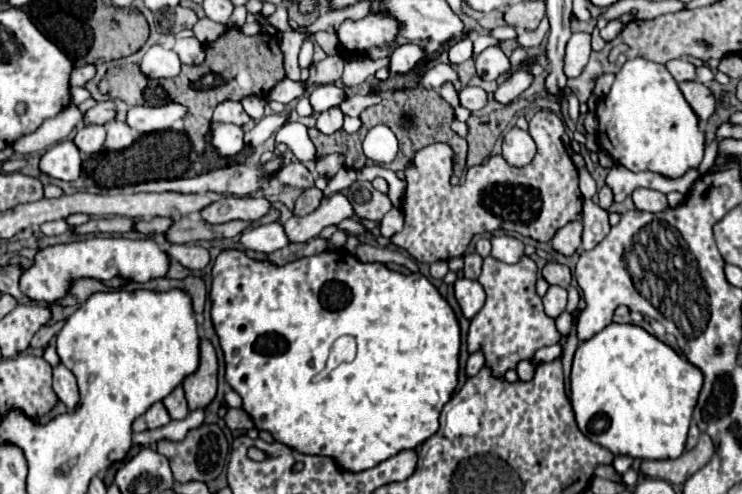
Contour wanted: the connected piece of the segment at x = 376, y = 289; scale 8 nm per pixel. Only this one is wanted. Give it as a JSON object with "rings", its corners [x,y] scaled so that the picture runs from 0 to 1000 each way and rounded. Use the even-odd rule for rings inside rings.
{"rings":[[[299,506],[296,518],[288,530],[286,543],[286,587],[283,587],[283,607],[286,607],[286,648],[291,676],[296,684],[296,700],[302,713],[305,729],[305,769],[307,777],[323,798],[326,806],[326,826],[337,838],[342,850],[345,866],[361,870],[372,895],[380,895],[407,919],[431,919],[431,923],[445,923],[453,931],[458,951],[464,955],[491,955],[504,947],[507,939],[523,931],[526,923],[536,919],[539,911],[558,911],[566,899],[571,899],[580,883],[588,879],[590,870],[590,842],[596,822],[609,806],[615,781],[617,781],[617,721],[620,721],[620,656],[606,623],[606,615],[593,599],[593,591],[571,563],[566,551],[561,555],[539,555],[518,534],[491,534],[480,526],[469,506],[447,506],[447,510],[434,510],[418,522],[404,522],[396,526],[385,538],[369,538],[356,526],[340,526],[323,506]],[[472,676],[482,692],[482,717],[474,729],[474,737],[458,737],[458,749],[447,749],[442,769],[423,769],[439,741],[439,729],[445,721],[447,696],[456,680]]]}

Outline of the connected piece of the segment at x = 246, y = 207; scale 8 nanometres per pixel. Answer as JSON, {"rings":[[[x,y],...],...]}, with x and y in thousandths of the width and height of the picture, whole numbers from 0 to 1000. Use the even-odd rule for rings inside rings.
{"rings":[[[305,397],[294,409],[286,409],[280,421],[270,429],[270,437],[283,453],[305,453],[313,445],[334,445],[345,449],[364,425],[364,409],[358,401],[340,397]]]}

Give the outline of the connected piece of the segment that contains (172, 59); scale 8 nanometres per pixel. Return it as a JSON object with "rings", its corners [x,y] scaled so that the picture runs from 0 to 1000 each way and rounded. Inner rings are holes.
{"rings":[[[205,93],[189,126],[189,138],[199,158],[237,158],[243,150],[243,134],[245,126],[237,105],[218,93]]]}

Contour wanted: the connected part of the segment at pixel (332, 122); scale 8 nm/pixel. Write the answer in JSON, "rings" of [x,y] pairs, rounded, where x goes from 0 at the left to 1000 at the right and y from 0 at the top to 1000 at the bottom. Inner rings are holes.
{"rings":[[[445,219],[445,223],[439,223],[439,227],[434,227],[434,231],[429,235],[426,259],[429,259],[434,271],[445,275],[445,271],[450,271],[453,263],[461,259],[461,239],[464,239],[464,235],[461,235],[458,219]]]}

